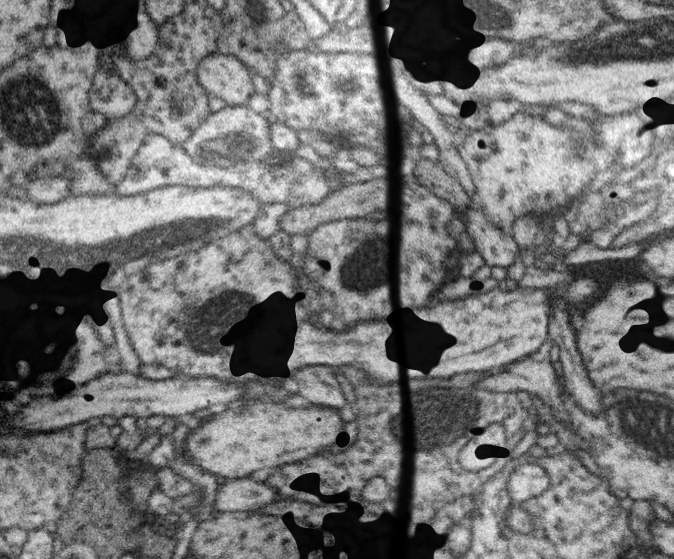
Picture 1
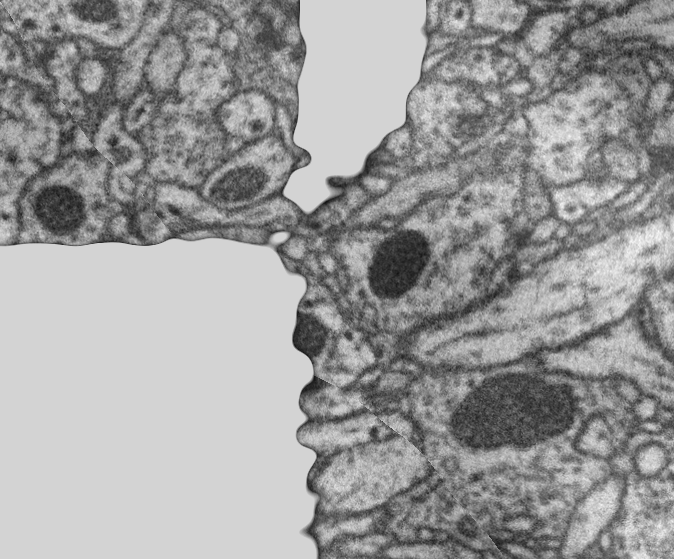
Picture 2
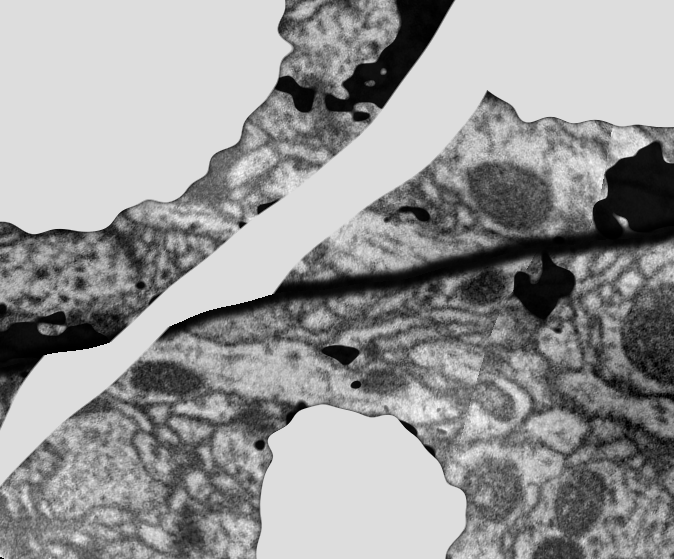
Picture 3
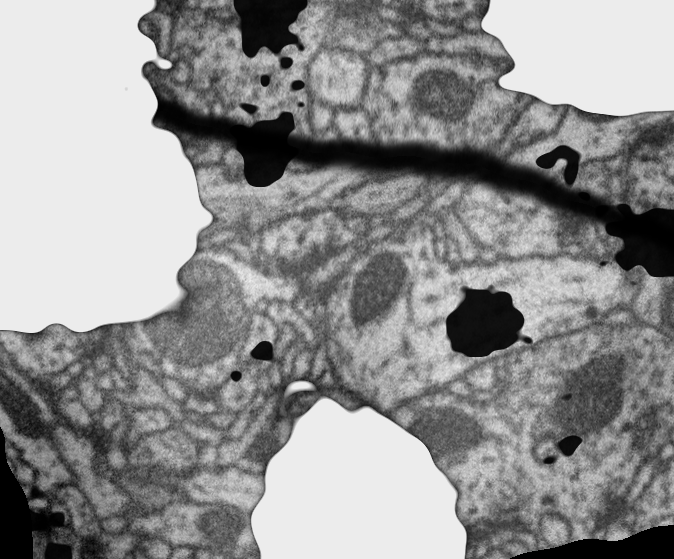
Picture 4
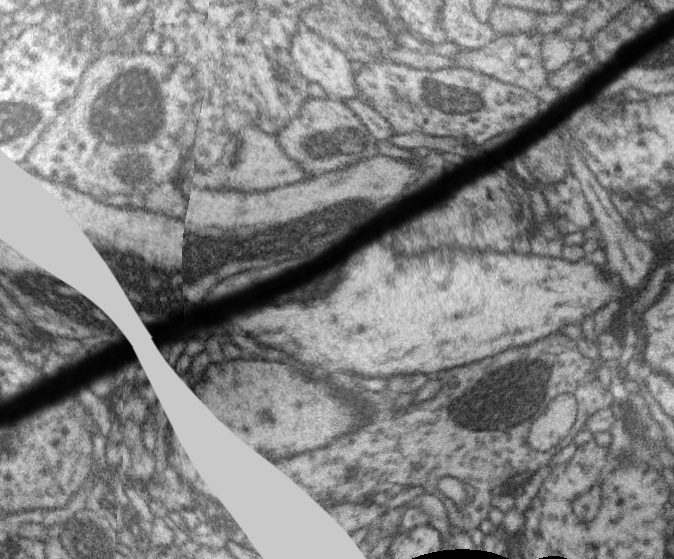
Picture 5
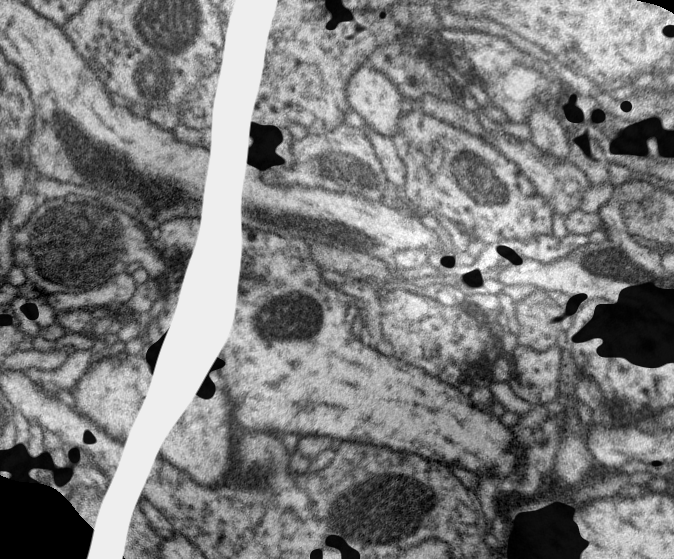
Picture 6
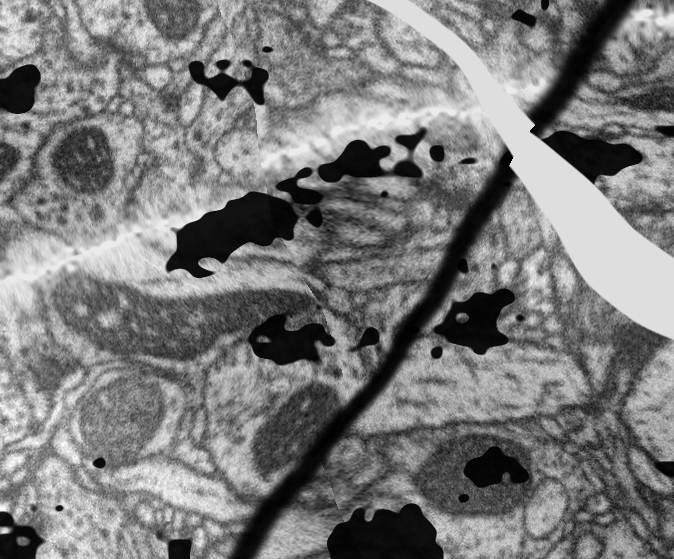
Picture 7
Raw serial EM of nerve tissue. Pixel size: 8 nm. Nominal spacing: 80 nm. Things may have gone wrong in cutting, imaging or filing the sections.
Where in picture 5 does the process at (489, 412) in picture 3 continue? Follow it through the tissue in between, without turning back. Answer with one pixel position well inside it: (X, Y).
(336, 134)

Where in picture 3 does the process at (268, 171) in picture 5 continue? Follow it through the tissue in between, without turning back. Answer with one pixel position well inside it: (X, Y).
(562, 430)

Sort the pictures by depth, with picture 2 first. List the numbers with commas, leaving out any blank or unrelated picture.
2, 1, 7, 5, 6, 4, 3

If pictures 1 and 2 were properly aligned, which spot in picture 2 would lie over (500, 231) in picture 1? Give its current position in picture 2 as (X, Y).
(569, 185)

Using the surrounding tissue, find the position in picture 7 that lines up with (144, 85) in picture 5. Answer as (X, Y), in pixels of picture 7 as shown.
(99, 136)

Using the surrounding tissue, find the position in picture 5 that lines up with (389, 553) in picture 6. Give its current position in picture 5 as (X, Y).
(522, 429)

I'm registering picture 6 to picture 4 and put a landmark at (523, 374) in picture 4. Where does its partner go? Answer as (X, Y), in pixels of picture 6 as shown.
(345, 461)

